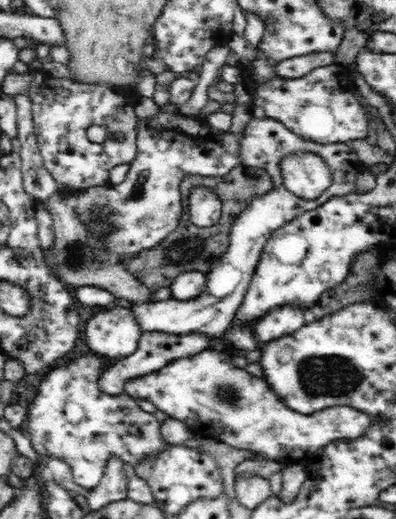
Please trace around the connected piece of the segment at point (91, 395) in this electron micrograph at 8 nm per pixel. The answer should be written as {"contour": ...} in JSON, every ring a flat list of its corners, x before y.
{"contour":[[93,351,71,359,63,366,53,366,41,374,37,395,29,402,27,409,27,425,25,437,30,439,30,445,41,458,59,459,68,463,77,487,93,489,99,485,104,470,111,457,117,457,122,463,137,467,139,463,154,460,170,445,161,433,162,423,155,414,143,411,138,401,127,394,107,396,99,388,100,375,103,370,103,357]]}

